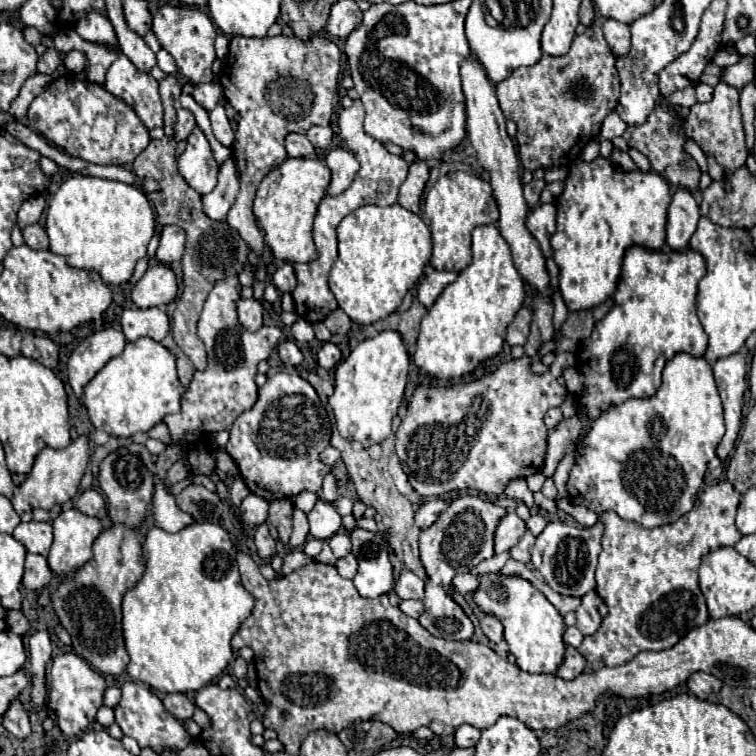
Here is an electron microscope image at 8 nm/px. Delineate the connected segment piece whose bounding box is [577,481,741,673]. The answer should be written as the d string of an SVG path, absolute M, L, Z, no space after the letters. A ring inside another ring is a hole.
M719 481L705 487L693 509L679 521L655 529L643 529L635 521L623 521L623 517L611 511L599 515L605 531L601 537L603 551L595 573L595 591L605 601L609 613L601 621L601 627L577 647L587 661L585 673L623 665L641 651L671 649L693 627L709 621L697 569L705 553L723 545L733 547L741 539L735 527L739 501L741 493L729 481Z

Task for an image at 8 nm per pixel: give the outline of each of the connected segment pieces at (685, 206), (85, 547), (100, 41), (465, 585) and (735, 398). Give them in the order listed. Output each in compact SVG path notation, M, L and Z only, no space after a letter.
M679 187L667 213L667 245L675 251L687 249L689 239L697 229L699 217L701 213L695 195L689 189Z
M75 507L61 511L53 521L53 545L47 555L49 569L61 577L75 573L93 557L91 545L99 533L101 521L97 517L83 515Z
M87 13L85 19L79 19L75 31L85 39L85 41L91 41L91 43L97 43L97 45L111 45L111 47L117 47L117 37L115 37L115 31L113 31L113 25L111 21L101 15L101 13Z
M465 573L465 575L455 575L455 577L453 577L453 581L451 581L451 585L453 585L453 589L455 589L455 591L459 591L461 595L467 595L467 593L471 593L471 591L475 591L475 589L477 589L479 581L477 581L477 577L475 577L475 575Z
M733 353L729 357L717 359L713 363L715 381L723 399L725 409L725 437L717 447L717 455L721 461L729 457L735 447L737 435L741 431L741 417L743 417L743 397L747 389L747 363L741 353Z

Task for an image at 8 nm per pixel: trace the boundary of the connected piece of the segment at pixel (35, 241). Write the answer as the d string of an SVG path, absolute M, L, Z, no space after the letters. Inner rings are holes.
M35 223L35 225L27 225L23 229L23 239L25 239L25 245L39 251L39 249L47 249L49 247L49 239L47 239L47 233L45 229Z

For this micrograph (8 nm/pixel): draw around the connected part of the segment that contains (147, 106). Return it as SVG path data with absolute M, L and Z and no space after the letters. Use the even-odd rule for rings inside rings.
M123 53L109 67L105 89L129 105L147 129L163 127L163 105L157 81L149 73L139 71Z

